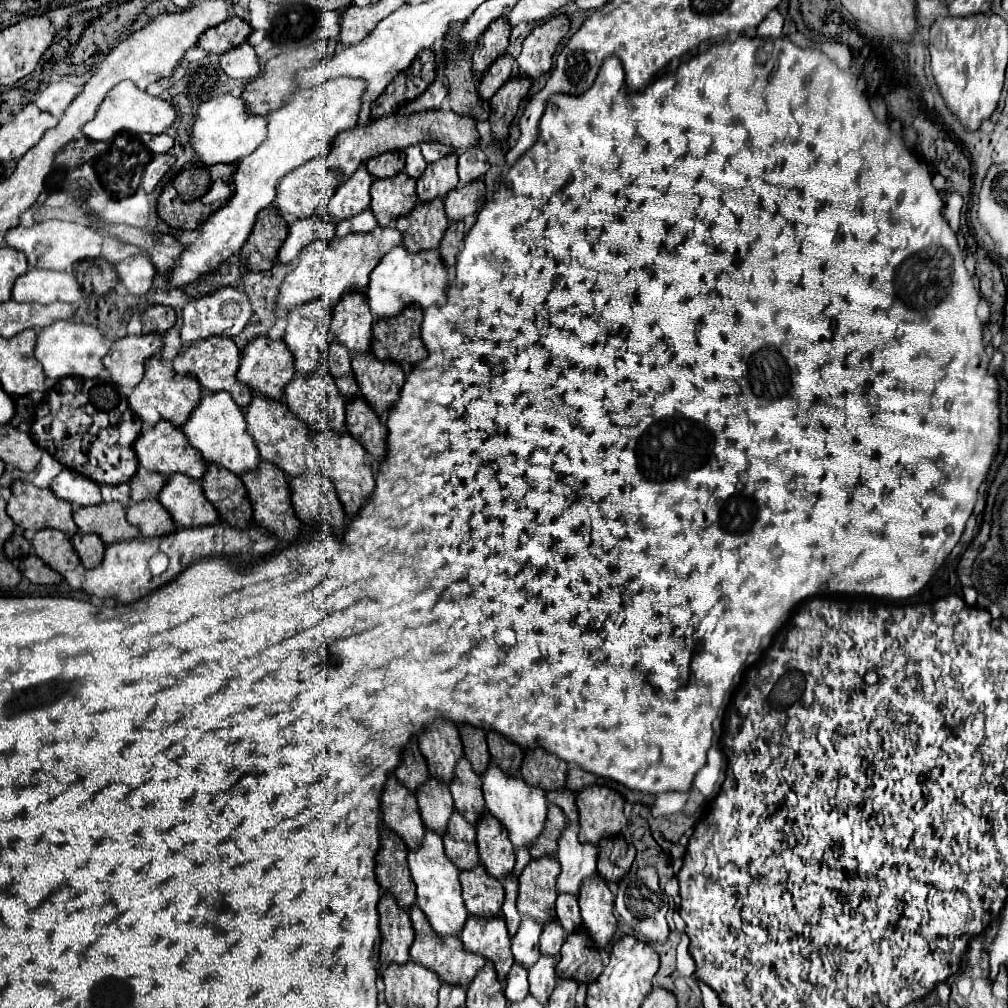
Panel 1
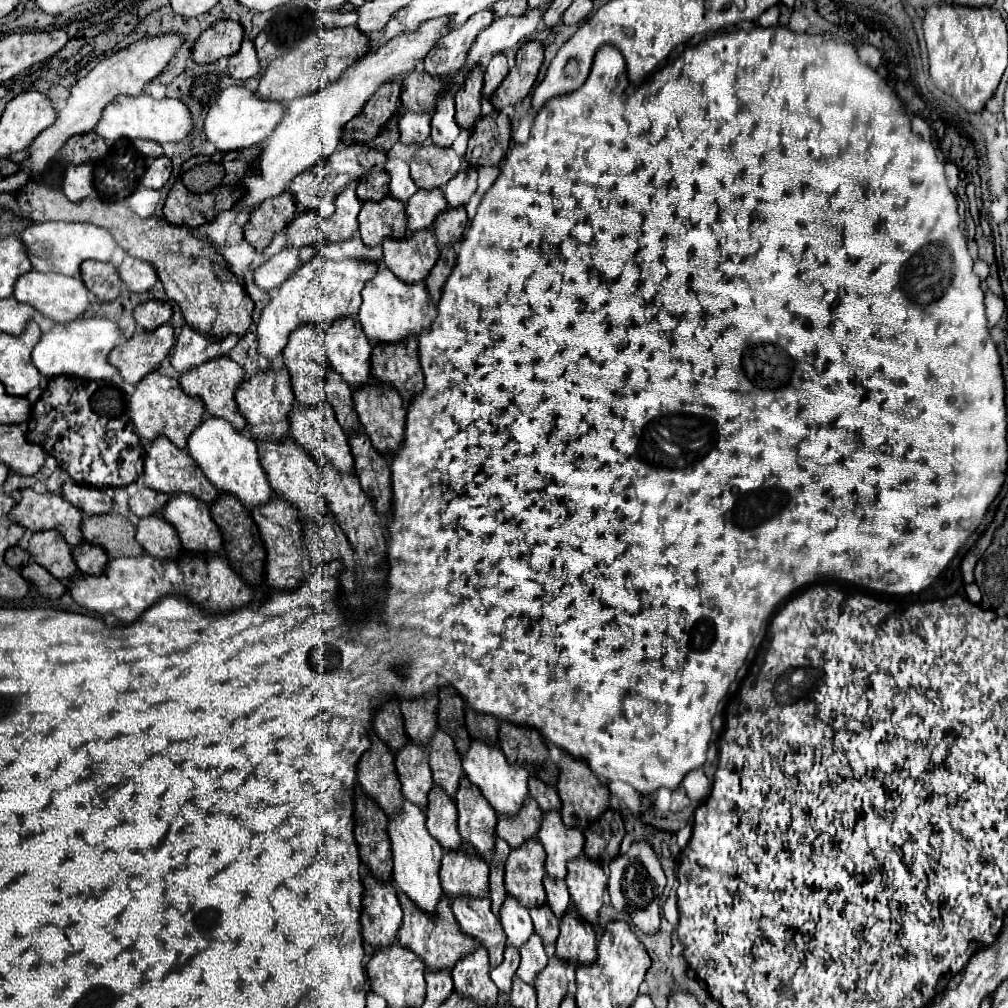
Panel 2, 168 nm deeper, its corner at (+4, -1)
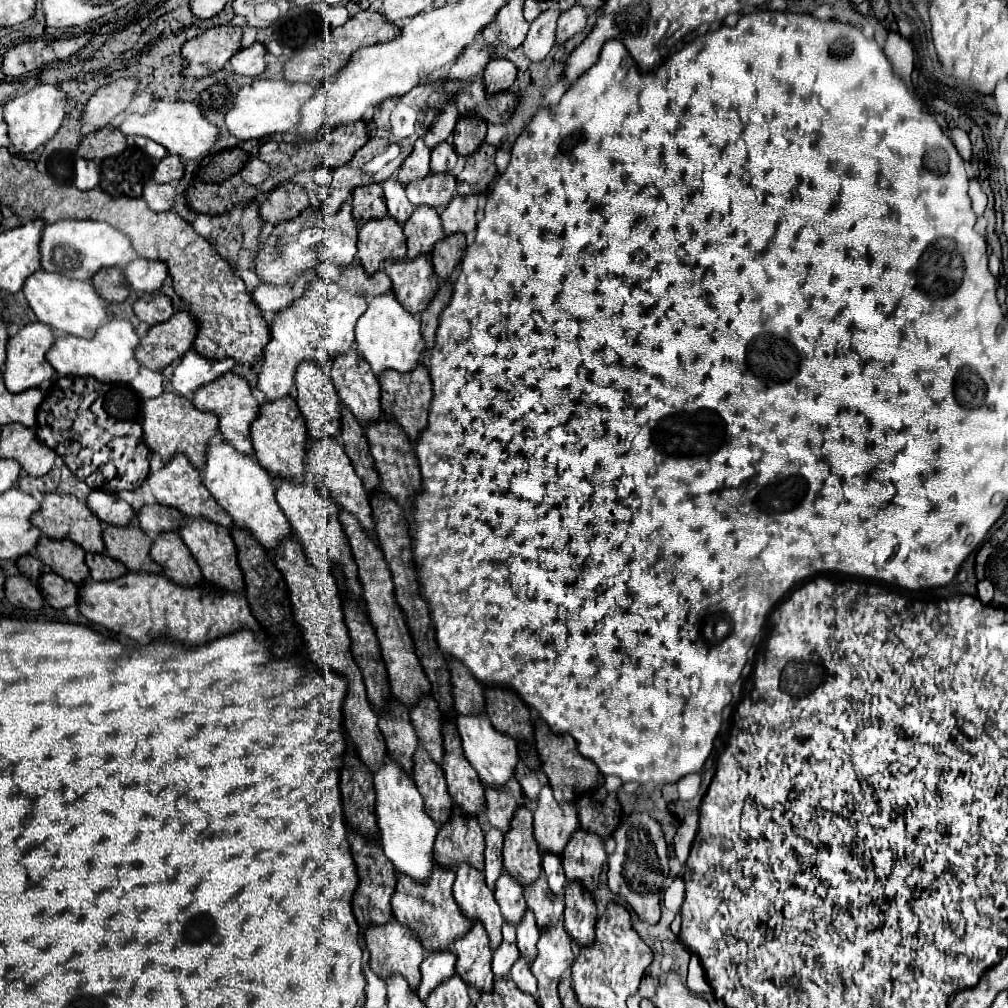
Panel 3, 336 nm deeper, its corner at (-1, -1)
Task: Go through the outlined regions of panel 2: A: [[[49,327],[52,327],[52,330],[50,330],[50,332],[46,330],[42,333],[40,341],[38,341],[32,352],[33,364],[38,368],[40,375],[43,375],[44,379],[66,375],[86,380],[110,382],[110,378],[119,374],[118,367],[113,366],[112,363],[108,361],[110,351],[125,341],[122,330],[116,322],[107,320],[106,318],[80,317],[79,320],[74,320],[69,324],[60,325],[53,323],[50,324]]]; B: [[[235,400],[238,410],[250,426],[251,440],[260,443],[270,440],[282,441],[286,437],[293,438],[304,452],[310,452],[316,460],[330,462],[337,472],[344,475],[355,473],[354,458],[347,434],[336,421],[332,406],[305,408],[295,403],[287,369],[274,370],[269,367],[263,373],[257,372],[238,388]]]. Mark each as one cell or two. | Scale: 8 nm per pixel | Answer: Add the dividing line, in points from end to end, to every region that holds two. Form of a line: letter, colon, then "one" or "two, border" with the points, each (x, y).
A: one
B: two, border (295, 403), (288, 416), (289, 436)

